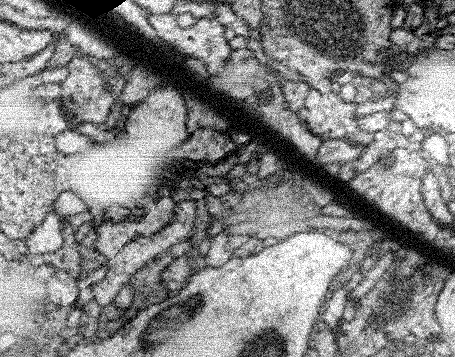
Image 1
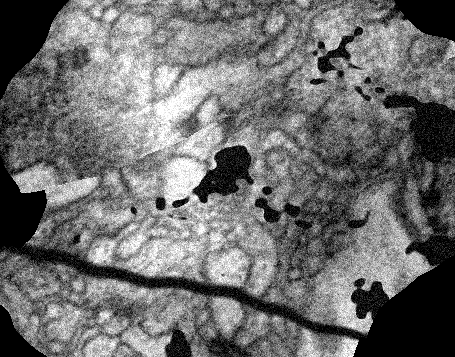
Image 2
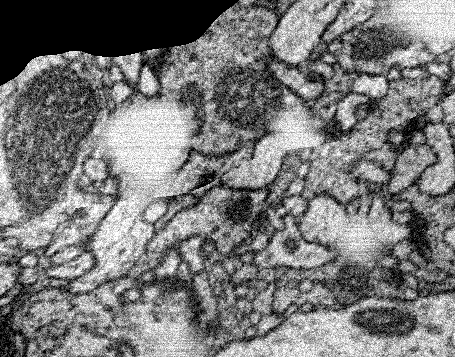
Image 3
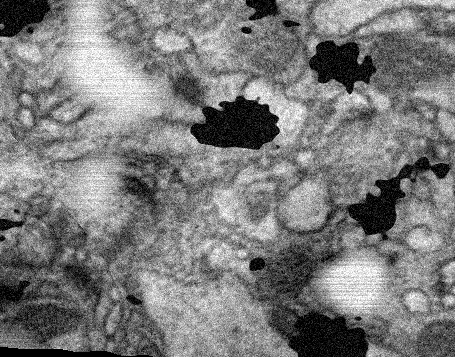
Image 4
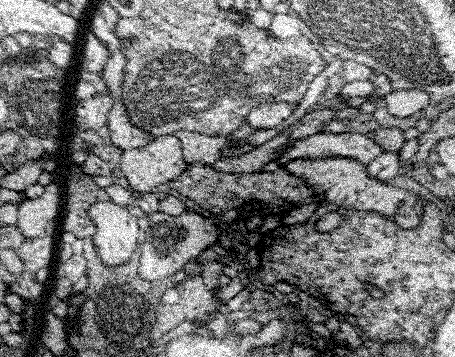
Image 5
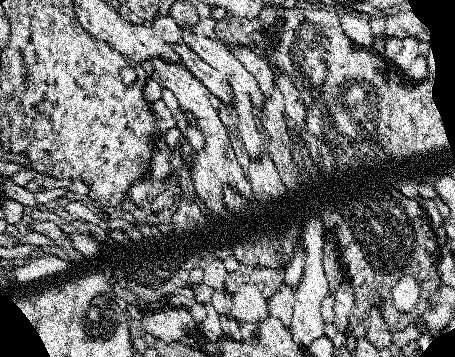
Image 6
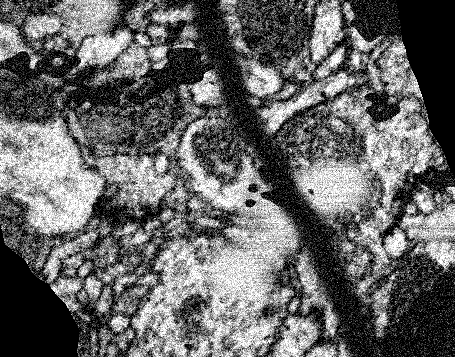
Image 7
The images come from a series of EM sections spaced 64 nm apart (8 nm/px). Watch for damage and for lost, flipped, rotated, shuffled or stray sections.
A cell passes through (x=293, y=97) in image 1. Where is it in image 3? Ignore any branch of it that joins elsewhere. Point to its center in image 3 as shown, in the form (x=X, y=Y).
(x=96, y=170)

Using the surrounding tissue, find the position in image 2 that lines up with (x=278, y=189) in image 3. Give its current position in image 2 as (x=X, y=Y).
(x=205, y=216)

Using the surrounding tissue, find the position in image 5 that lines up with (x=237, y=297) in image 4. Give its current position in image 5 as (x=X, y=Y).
(x=170, y=350)

